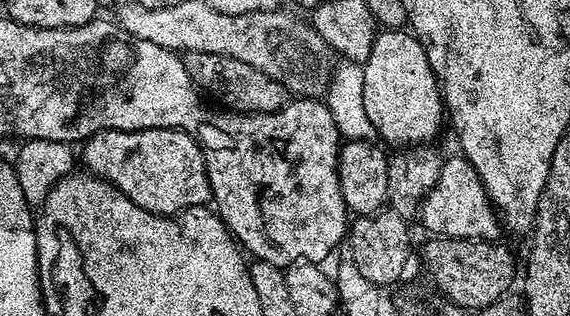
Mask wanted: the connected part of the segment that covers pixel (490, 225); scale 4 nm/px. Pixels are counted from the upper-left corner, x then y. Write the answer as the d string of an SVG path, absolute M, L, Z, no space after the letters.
M460 154L446 159L435 186L420 204L419 221L434 237L496 241L503 232L499 213L471 162Z

